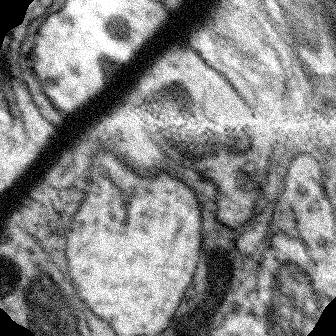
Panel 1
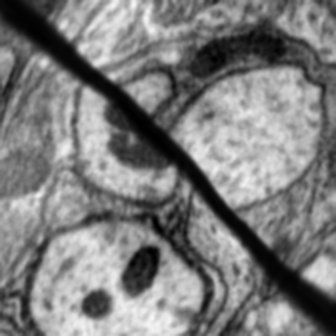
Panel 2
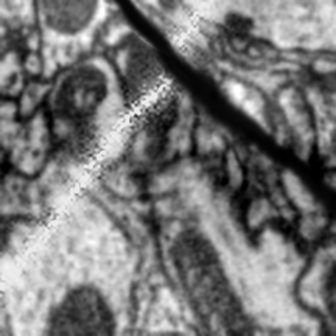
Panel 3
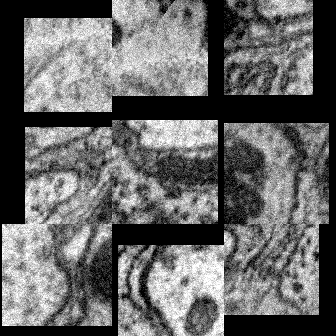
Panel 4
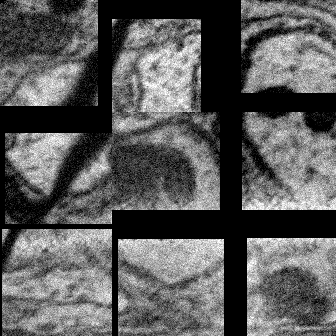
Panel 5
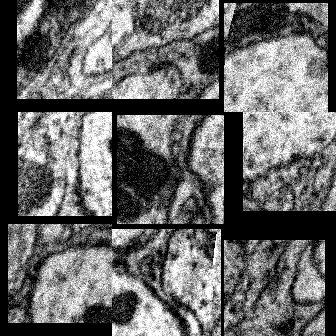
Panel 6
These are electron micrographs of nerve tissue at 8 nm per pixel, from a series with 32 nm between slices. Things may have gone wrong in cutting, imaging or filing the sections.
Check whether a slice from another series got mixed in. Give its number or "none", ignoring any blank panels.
3

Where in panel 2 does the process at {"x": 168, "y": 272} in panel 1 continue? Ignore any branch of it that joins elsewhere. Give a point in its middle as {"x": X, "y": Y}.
{"x": 250, "y": 136}

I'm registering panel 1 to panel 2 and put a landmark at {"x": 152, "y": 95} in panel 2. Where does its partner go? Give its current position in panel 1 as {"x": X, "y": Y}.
{"x": 230, "y": 205}

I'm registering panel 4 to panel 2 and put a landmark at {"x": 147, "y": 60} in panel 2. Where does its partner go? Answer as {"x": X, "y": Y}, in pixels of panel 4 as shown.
{"x": 281, "y": 31}

